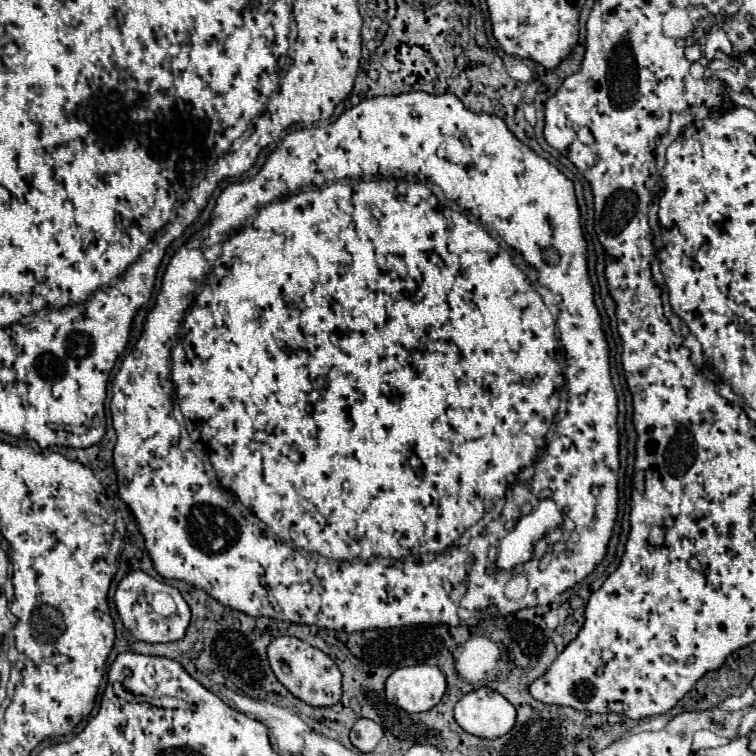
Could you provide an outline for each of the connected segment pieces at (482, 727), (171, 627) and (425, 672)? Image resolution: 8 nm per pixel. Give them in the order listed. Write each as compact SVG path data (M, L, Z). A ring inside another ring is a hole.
M491 688L469 692L455 706L457 724L479 738L505 736L515 726L515 716L515 706Z
M141 570L129 572L129 574L119 582L113 600L115 600L115 608L117 608L117 612L119 612L125 628L127 628L137 640L141 640L141 642L159 644L159 642L175 642L175 640L181 640L181 638L185 636L185 630L187 630L189 622L191 622L191 610L189 610L187 602L183 600L183 596L179 594L179 590L173 588L173 586L169 586L169 584L157 582L155 578L151 578L149 574L145 574L145 572L141 572ZM159 590L171 594L173 600L177 602L177 612L175 612L173 616L169 616L169 618L163 618L163 616L155 614L153 608L151 608L151 598L153 598L153 594L159 592Z
M415 664L397 668L387 678L385 696L407 712L425 712L441 702L445 688L445 674L437 666Z

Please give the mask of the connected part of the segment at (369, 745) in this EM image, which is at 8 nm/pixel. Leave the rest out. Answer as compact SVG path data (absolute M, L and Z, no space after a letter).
M359 718L359 720L355 722L355 726L351 728L351 742L353 742L353 746L359 748L361 752L373 752L381 738L383 738L383 730L381 730L381 726L375 724L373 720Z

